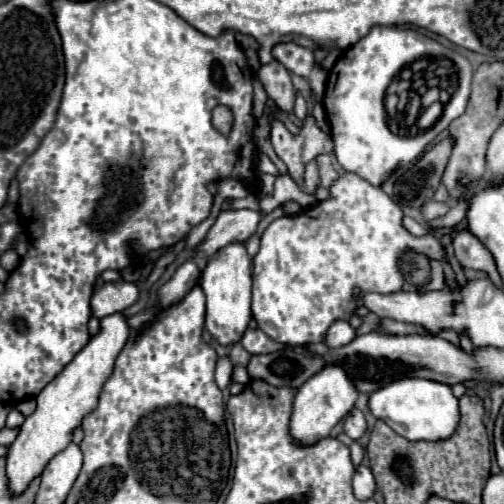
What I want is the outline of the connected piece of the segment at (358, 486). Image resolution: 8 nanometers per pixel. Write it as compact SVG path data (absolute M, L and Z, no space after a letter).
M358 466L356 474L354 474L354 496L358 500L370 500L376 492L376 480L370 472L370 468L366 466Z

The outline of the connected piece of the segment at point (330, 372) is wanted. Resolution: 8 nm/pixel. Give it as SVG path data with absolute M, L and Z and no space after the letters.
M322 368L318 376L312 376L296 392L292 420L290 420L292 438L302 444L314 444L326 438L330 430L336 426L336 422L354 408L356 398L358 398L358 390L354 388L354 384L350 384L350 376L346 376L342 368Z

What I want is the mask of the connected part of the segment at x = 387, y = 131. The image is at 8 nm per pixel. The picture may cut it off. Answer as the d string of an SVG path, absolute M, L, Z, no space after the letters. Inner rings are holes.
M372 26L370 32L352 48L348 48L330 70L330 84L322 98L326 120L330 122L330 134L334 140L334 154L346 172L354 172L374 186L380 186L396 168L414 162L422 150L442 132L448 124L462 116L470 98L472 64L458 52L442 46L440 42L412 30L396 26ZM422 56L434 56L434 82L448 92L442 116L430 128L418 128L418 122L406 126L406 120L390 126L384 96L390 82L402 68L410 66Z

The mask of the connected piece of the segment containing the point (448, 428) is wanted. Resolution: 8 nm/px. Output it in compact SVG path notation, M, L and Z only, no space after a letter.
M402 378L368 396L370 412L408 440L446 440L458 426L460 408L452 388L422 378Z

